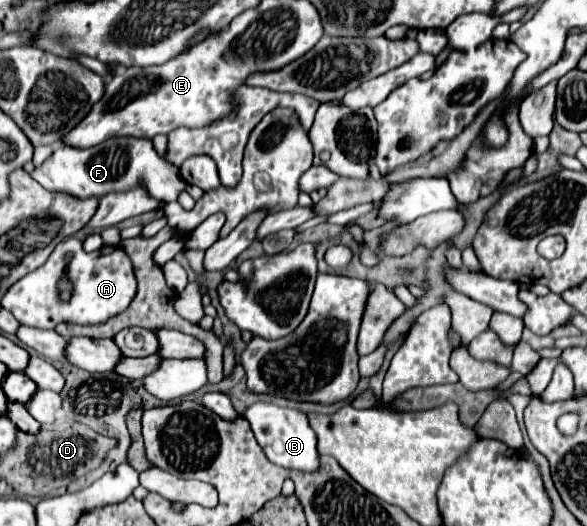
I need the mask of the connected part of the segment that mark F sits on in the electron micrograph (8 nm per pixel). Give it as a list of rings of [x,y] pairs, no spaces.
[[[110,138],[98,146],[80,150],[68,144],[60,144],[58,150],[32,172],[32,178],[38,180],[50,192],[64,192],[74,198],[102,198],[110,192],[126,192],[144,184],[148,194],[158,202],[174,202],[178,194],[186,188],[180,178],[180,170],[160,158],[152,146],[152,140],[146,138]]]

